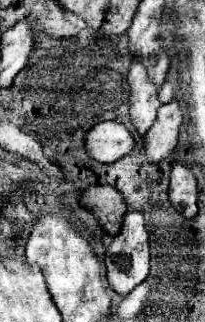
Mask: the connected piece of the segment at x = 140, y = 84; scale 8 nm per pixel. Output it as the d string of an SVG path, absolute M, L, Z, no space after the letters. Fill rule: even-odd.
M132 61L128 73L128 85L130 85L130 119L140 137L144 137L148 127L154 123L156 111L160 107L158 87L150 83L142 61Z

